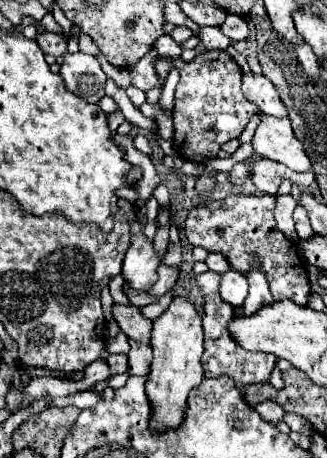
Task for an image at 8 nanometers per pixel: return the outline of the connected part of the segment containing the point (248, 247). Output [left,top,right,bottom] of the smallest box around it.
[185,195,309,305]

